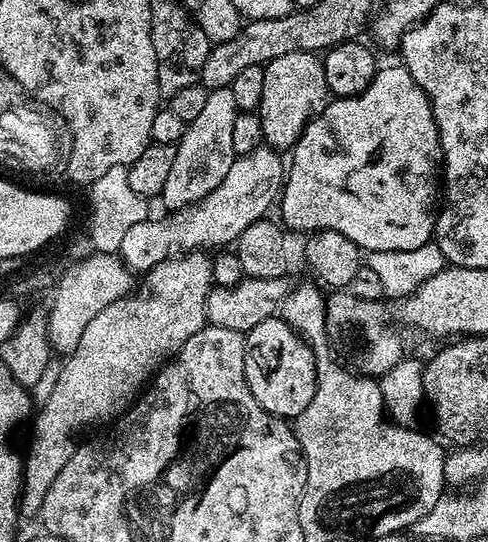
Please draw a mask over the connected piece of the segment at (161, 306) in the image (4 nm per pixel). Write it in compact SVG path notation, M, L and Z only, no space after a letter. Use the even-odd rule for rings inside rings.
M196 251L157 263L157 267L142 274L140 281L143 282L140 285L138 282L134 291L117 299L117 303L109 303L109 307L105 307L105 311L100 311L89 322L89 327L85 327L77 347L64 360L67 362L60 367L43 410L40 413L38 410L34 414L35 434L31 437L31 450L28 451L27 457L25 453L22 458L23 480L17 510L20 518L38 518L39 508L45 499L45 491L49 491L53 479L57 479L61 467L65 467L65 463L71 457L73 442L76 440L74 437L90 425L99 425L102 421L111 423L115 418L123 416L131 408L144 386L181 351L181 347L185 347L185 343L193 335L197 335L197 331L201 331L207 324L207 296L213 288L212 258L207 256L206 252Z

